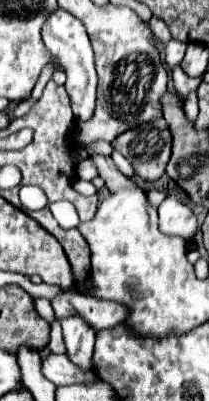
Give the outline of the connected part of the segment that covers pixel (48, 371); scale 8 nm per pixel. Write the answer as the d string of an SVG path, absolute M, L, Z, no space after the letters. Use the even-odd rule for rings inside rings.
M50 353L42 359L42 375L54 385L72 385L72 383L90 383L94 381L94 371L80 371L68 361L66 355Z

